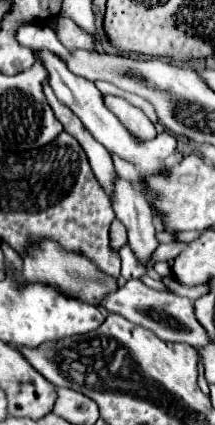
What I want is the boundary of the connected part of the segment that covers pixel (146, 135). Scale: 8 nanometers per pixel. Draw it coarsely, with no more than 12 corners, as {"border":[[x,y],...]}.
{"border":[[103,95],[105,107],[139,139],[157,135],[151,119],[123,97]]}

